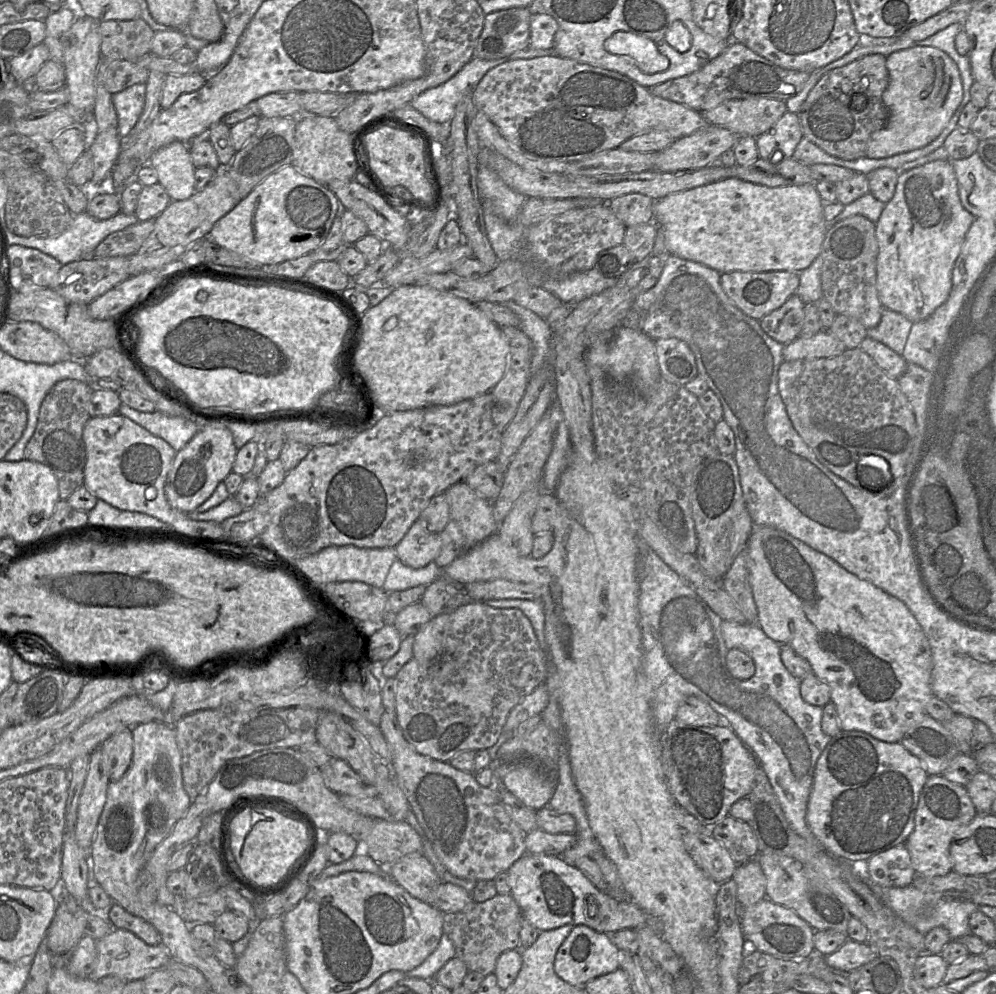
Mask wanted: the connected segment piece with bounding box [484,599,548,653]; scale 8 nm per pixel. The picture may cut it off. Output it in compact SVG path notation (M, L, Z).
M493 599L485 601L488 606L496 609L518 609L531 622L540 647L548 653L548 644L545 639L545 613L541 600L527 599Z

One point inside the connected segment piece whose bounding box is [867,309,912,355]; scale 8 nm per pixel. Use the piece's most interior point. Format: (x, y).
(893, 329)

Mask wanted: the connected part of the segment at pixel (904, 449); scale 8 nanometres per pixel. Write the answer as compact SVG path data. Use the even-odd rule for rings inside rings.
M859 347L853 349L846 348L843 353L834 357L784 361L778 370L778 390L793 427L812 450L817 460L832 473L839 476L855 488L869 490L865 484L859 482L856 474L856 465L863 456L875 455L884 458L889 464L892 476L891 485L895 485L895 487L901 486L902 484L906 484L906 487L910 486L911 480L923 453L923 440L920 439L920 433L916 425L913 409L907 397L900 389L897 379L893 379L888 376L862 349Z

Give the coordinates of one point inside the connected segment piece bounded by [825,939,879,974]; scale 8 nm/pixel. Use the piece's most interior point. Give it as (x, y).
(851, 955)

